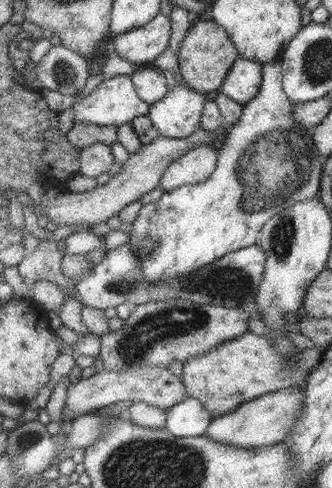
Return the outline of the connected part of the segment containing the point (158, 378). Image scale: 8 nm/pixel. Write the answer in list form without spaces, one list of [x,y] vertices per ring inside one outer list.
[[[159,365],[137,366],[136,369],[118,371],[104,369],[89,378],[82,378],[77,384],[72,384],[67,394],[62,420],[93,413],[104,406],[111,406],[123,400],[130,400],[133,403],[146,402],[151,406],[167,410],[188,396],[182,378]]]

